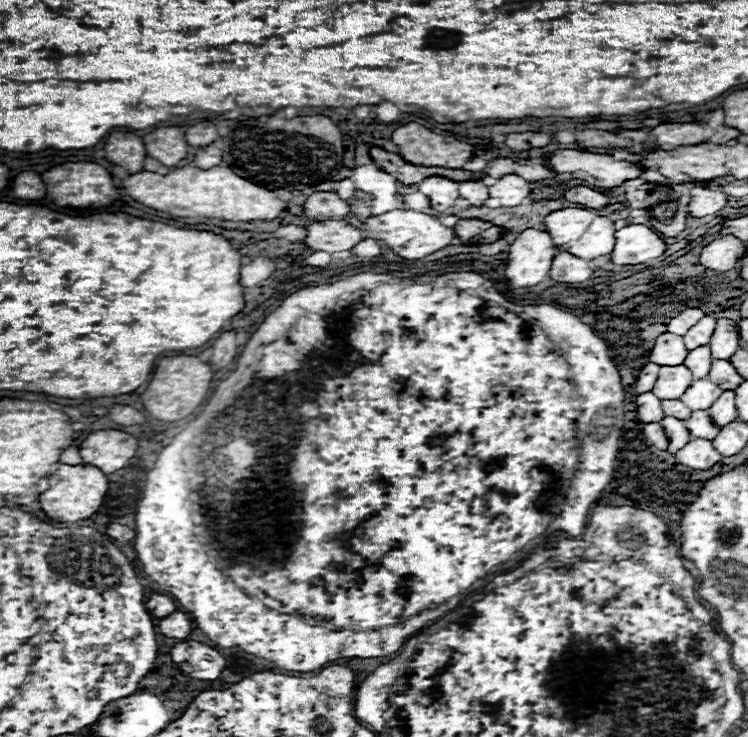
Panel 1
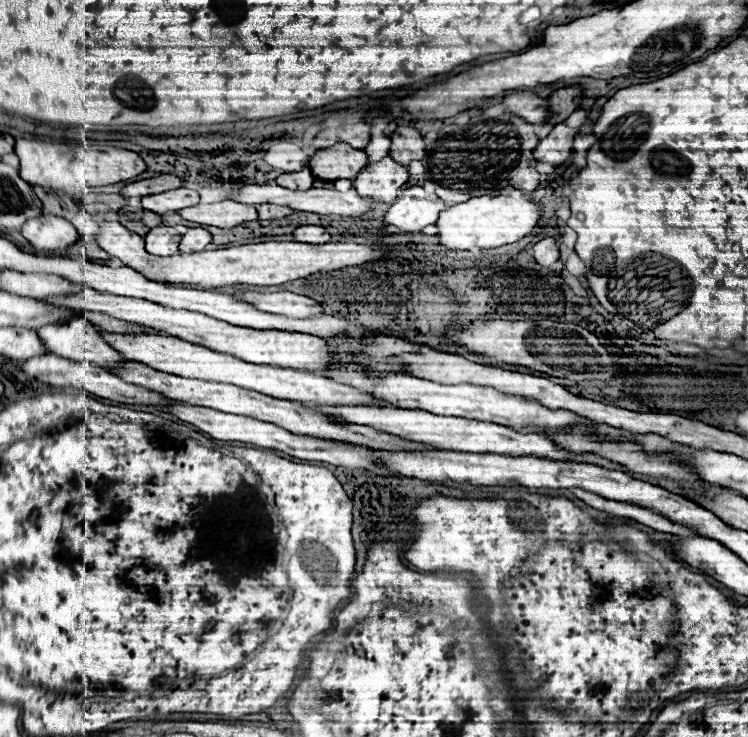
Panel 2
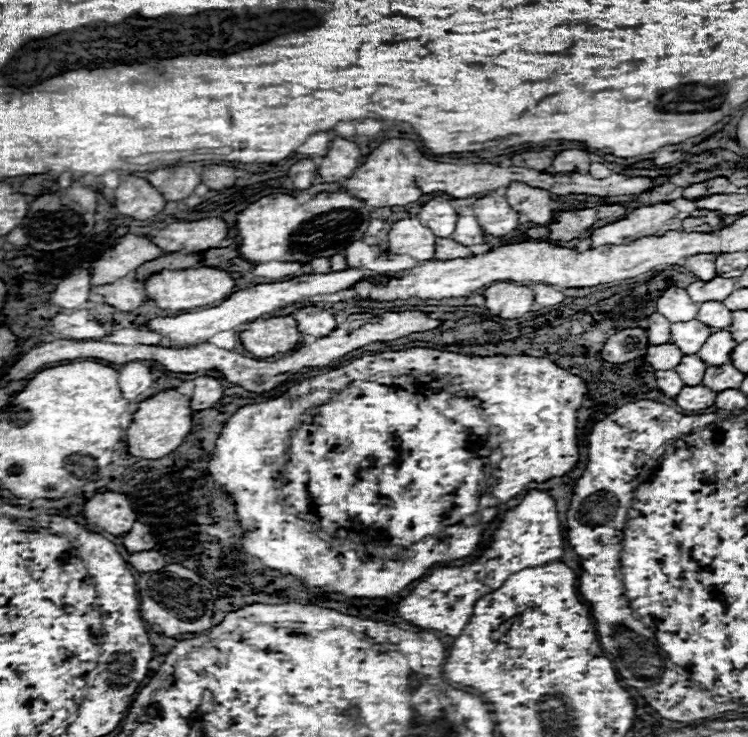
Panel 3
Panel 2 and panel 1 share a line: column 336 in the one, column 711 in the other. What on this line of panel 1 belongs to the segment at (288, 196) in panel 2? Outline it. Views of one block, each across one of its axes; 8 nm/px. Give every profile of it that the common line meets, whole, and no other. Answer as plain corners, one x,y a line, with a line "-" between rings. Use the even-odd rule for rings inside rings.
696,186
696,188
692,188
692,200
686,206
686,214
692,218
704,218
704,216
710,216
710,214
722,210
726,206
726,202
728,202
726,194

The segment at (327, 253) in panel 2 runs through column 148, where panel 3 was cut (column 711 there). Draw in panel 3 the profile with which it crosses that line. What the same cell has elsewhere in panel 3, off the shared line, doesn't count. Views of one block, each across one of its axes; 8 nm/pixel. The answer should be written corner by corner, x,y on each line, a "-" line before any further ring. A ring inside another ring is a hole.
696,254
692,258
686,260
684,268
694,274
698,280
702,282
708,282
716,276
716,270
714,270
714,262
716,262
716,254

